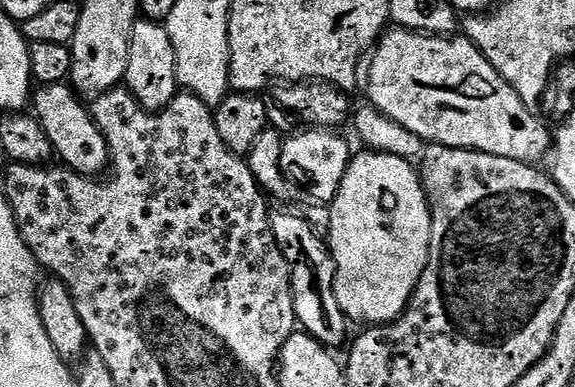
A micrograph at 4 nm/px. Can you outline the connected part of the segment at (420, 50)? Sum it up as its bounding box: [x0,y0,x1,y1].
[367,29,554,164]

